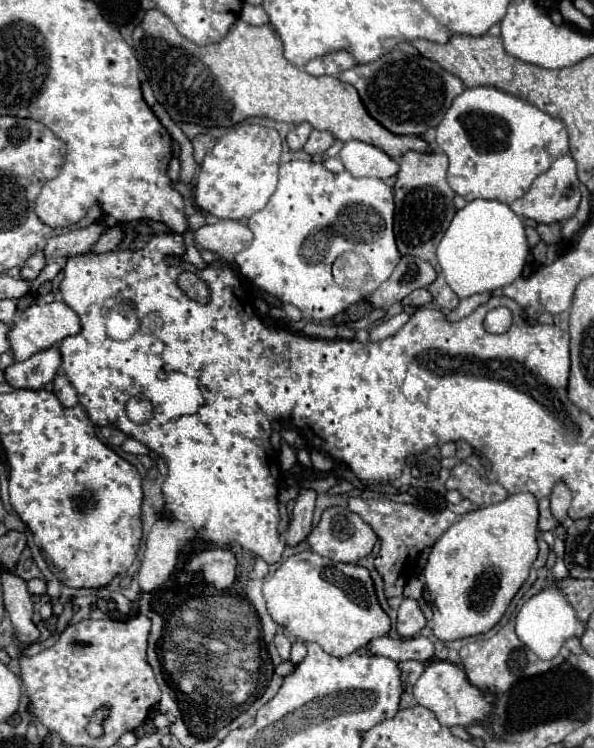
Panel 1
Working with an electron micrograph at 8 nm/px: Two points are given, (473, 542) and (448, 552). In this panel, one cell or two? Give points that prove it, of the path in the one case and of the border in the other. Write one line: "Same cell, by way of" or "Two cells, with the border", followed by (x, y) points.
Same cell, by way of (452, 546)

